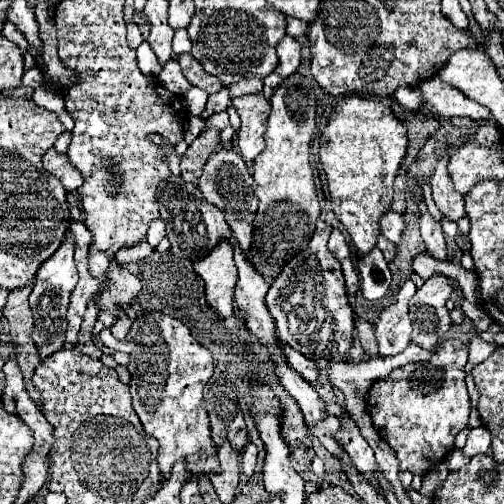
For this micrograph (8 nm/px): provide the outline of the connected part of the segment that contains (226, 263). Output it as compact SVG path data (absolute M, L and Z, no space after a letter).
M222 240L208 256L194 262L194 270L206 284L208 304L224 318L232 316L232 300L236 288L236 266L232 260L234 246Z

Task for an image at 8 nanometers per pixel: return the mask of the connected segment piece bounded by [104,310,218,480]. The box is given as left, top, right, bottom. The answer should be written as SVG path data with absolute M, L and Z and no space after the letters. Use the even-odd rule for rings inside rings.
M148 310L140 318L132 320L130 330L128 330L128 340L124 340L124 342L114 340L112 334L104 334L104 338L106 338L104 342L108 348L130 354L128 372L132 376L130 392L132 392L134 410L136 410L144 430L160 442L158 466L160 466L162 478L166 480L166 476L172 470L172 464L182 458L186 460L188 472L192 472L192 474L218 472L218 452L216 452L216 446L210 436L208 414L202 408L202 390L204 390L204 384L208 382L208 378L212 376L212 354L200 342L196 342L190 328L182 320L176 320L164 312Z

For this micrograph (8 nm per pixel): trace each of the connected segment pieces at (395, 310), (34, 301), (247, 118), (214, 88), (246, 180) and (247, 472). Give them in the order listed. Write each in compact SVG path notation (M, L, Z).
M406 280L406 284L396 294L396 300L382 310L380 320L376 324L376 340L380 346L380 356L396 356L410 344L410 318L408 318L408 302L416 294L416 284Z
M64 240L64 244L48 258L44 260L42 268L36 274L34 280L34 288L32 294L28 298L30 302L30 310L32 310L32 318L34 318L34 344L38 348L38 354L42 360L46 360L48 356L52 356L54 352L64 348L64 332L66 332L66 308L68 308L68 298L72 294L72 290L78 284L78 272L74 266L74 242L72 240Z
M258 92L234 98L232 106L242 118L238 132L238 150L246 162L252 162L266 146L264 132L270 114L270 102L264 100L264 96Z
M188 52L182 54L182 56L178 58L178 64L180 64L184 76L186 76L194 86L206 90L208 94L214 94L214 92L220 92L220 90L222 90L224 84L222 84L220 80L214 80L214 76L206 74L206 72L202 70L202 64L198 64L198 60L196 60L192 54L188 54Z
M220 148L220 150L212 152L210 158L206 160L206 164L202 168L202 176L198 180L198 190L202 192L202 196L208 202L212 202L214 206L224 210L226 222L244 252L246 252L246 248L250 248L250 242L252 242L252 228L254 228L252 220L254 220L256 206L258 206L258 198L254 196L252 184L254 182L248 172L248 166L244 164L242 156L234 148L232 150Z
M248 444L242 452L242 472L244 476L252 476L254 474L254 466L256 466L256 456L258 456L258 450L254 444Z

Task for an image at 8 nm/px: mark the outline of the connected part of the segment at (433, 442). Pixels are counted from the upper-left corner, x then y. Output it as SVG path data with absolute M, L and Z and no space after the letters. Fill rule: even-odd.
M444 340L436 354L428 362L416 362L410 366L402 366L398 370L392 370L388 376L374 382L374 386L368 392L368 410L372 416L372 424L378 430L380 438L390 444L390 448L396 452L400 472L408 470L414 476L426 476L426 472L438 464L442 464L452 452L454 452L454 438L460 430L468 426L470 416L470 398L466 390L466 374L464 366L468 362L466 344L462 340Z

